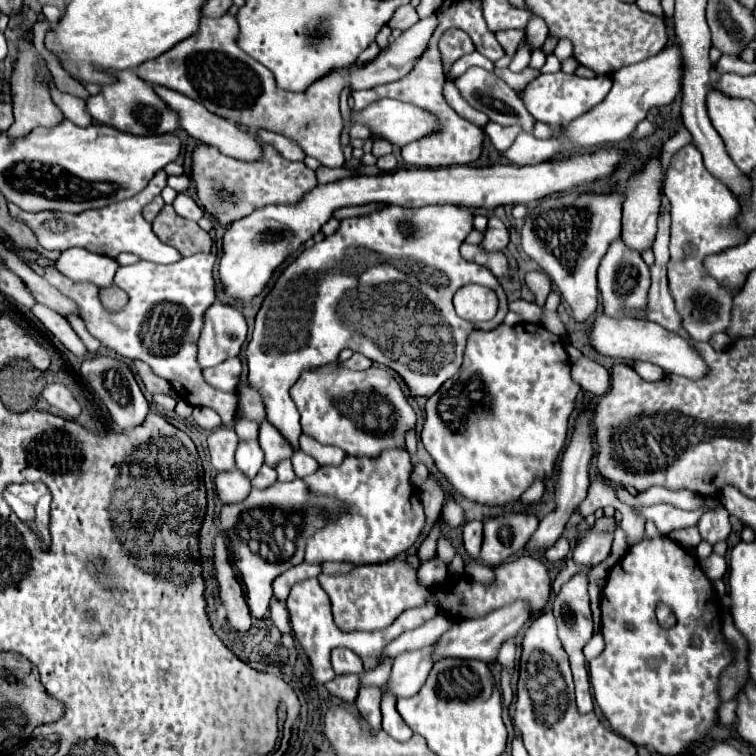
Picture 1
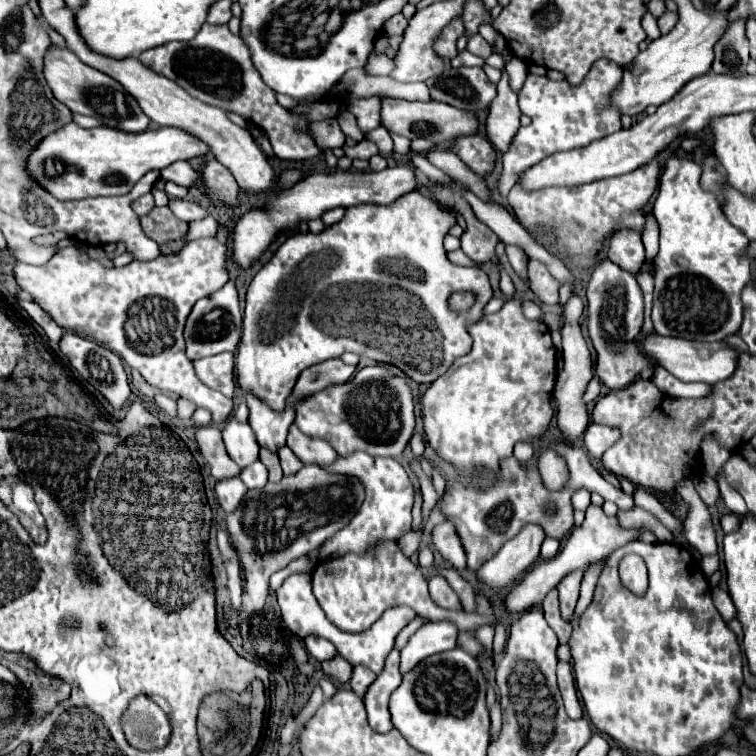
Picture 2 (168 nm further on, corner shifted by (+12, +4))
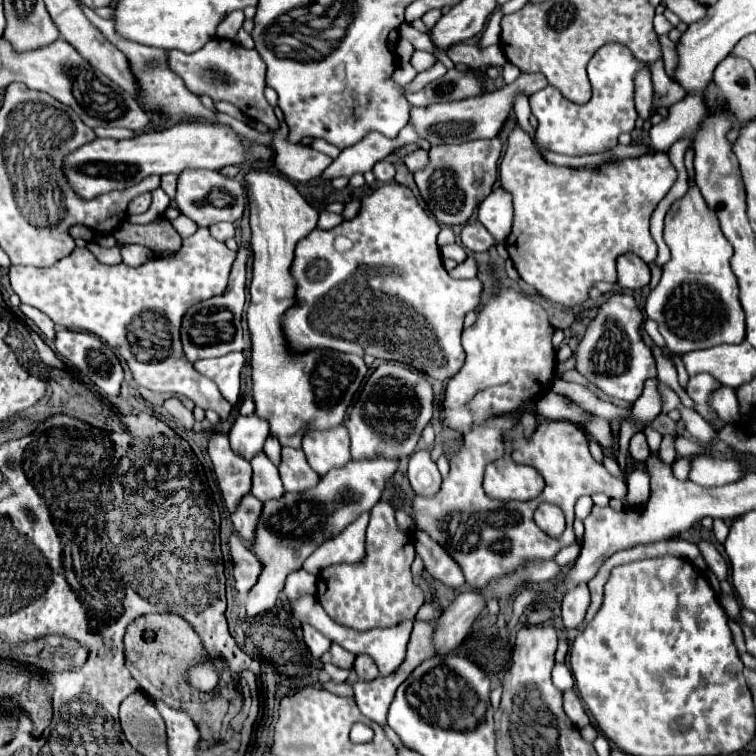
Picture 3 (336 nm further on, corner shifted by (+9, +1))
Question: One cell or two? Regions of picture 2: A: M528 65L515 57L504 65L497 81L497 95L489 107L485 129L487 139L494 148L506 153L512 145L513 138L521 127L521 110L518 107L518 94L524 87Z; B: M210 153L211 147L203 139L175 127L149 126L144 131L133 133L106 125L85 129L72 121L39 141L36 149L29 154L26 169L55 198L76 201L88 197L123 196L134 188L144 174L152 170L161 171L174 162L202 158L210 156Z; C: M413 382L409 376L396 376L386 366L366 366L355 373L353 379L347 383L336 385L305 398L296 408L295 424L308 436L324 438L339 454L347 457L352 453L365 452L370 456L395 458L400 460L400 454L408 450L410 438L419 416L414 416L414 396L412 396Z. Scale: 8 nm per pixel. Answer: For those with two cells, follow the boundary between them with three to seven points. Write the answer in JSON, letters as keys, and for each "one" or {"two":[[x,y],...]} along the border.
{"A":{"two":[[504,69],[508,77],[509,87],[517,95]]},"B":"one","C":"one"}

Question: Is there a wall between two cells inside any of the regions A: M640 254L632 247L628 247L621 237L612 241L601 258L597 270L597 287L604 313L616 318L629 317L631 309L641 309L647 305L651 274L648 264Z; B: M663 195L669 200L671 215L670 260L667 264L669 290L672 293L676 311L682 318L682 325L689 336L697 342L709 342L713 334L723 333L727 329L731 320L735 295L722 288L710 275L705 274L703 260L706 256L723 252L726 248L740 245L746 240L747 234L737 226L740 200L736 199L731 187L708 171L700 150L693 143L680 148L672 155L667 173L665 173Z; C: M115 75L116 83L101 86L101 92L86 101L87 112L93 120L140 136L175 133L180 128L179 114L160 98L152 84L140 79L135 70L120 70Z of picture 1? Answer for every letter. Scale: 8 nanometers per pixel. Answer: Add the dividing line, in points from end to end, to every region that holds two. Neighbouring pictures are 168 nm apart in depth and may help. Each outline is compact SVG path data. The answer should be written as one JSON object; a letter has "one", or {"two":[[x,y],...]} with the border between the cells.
{"A":"one","B":"one","C":"one"}

